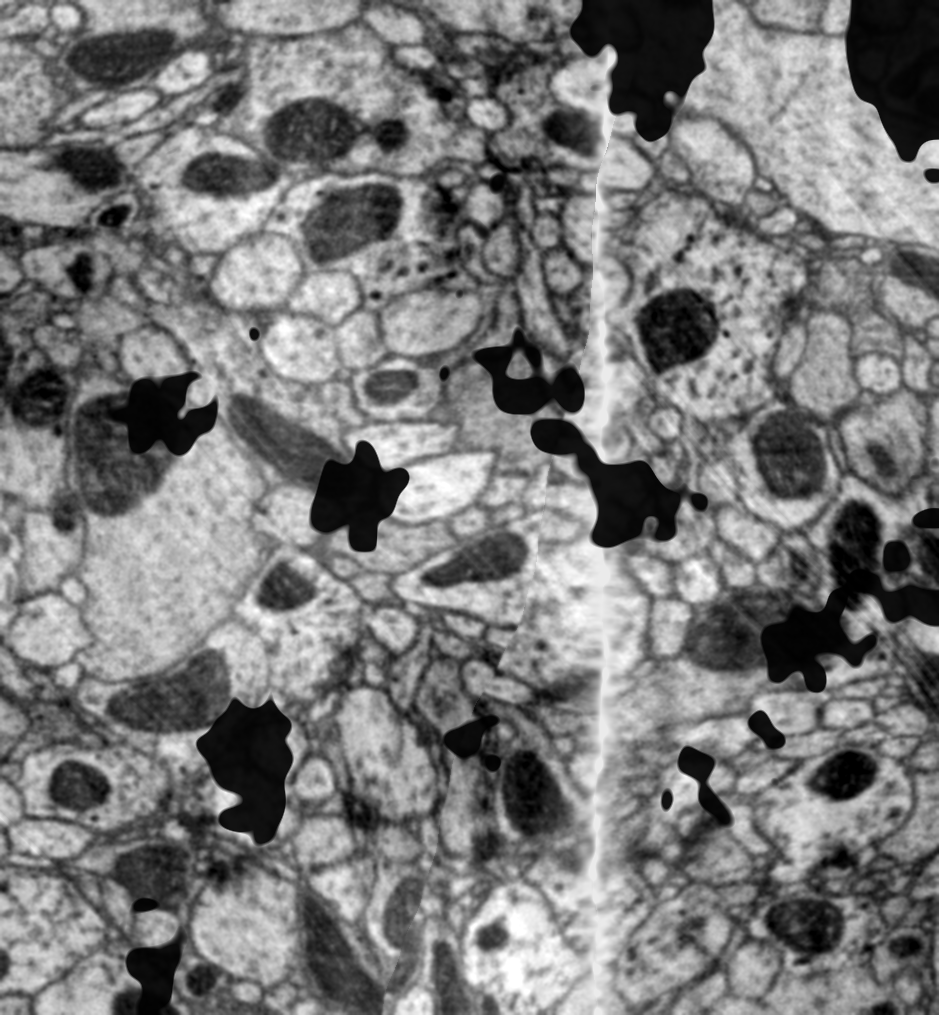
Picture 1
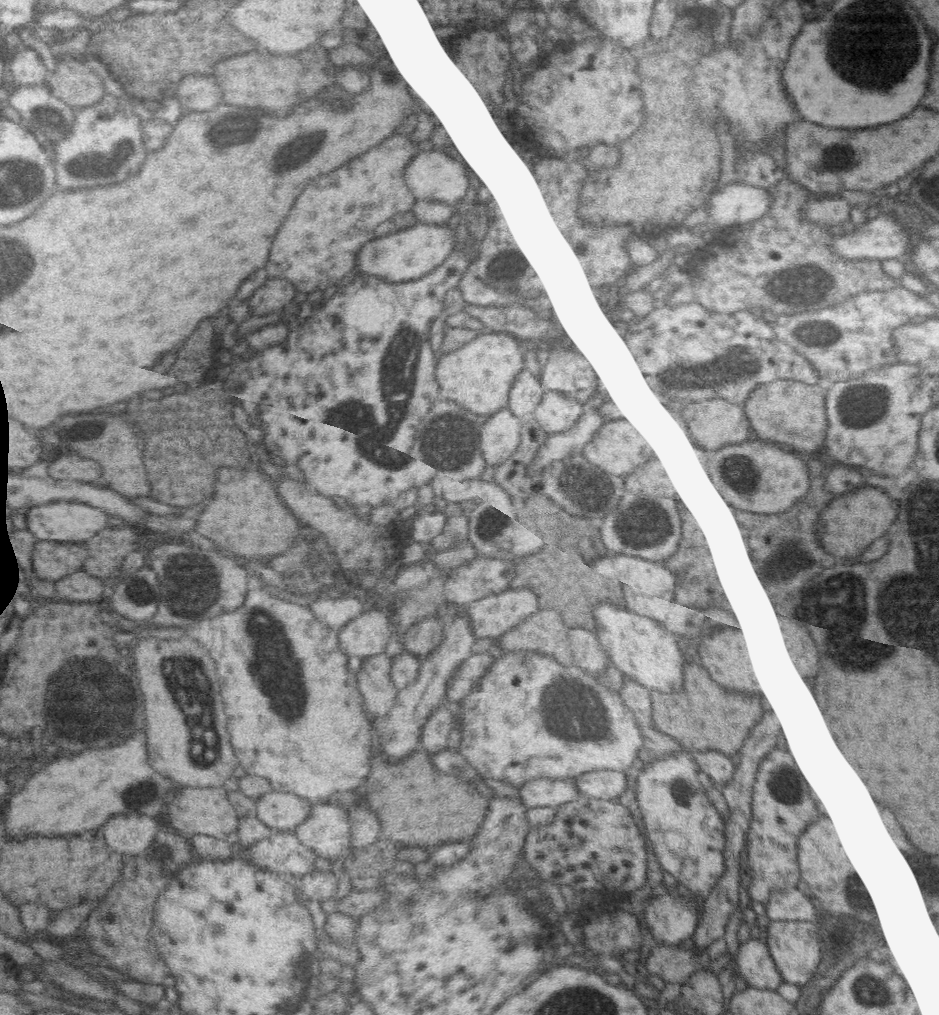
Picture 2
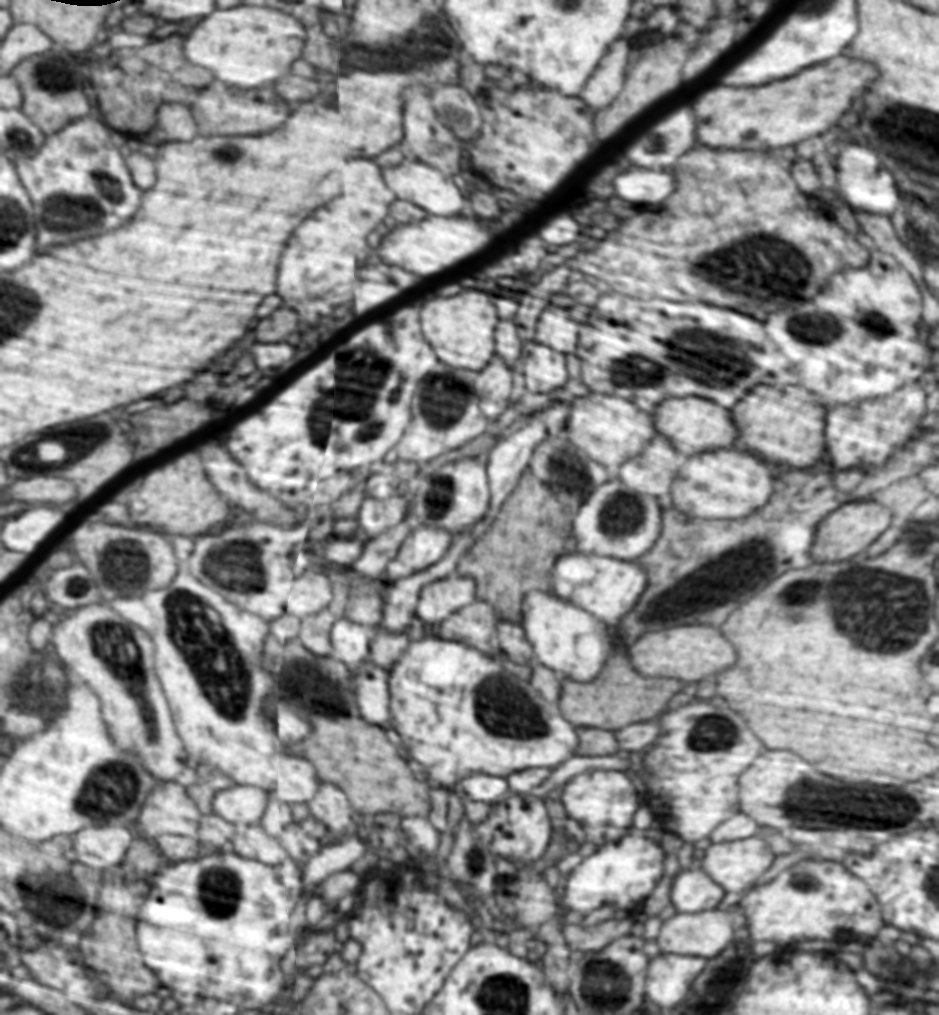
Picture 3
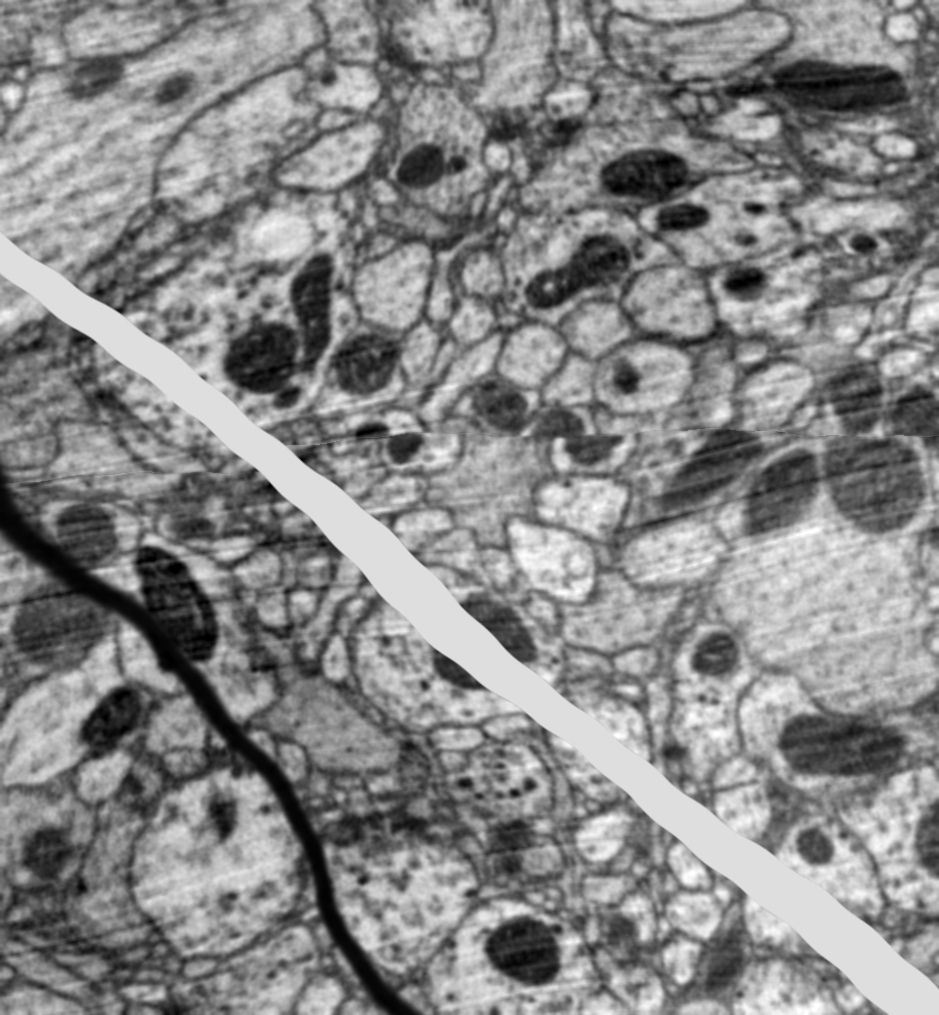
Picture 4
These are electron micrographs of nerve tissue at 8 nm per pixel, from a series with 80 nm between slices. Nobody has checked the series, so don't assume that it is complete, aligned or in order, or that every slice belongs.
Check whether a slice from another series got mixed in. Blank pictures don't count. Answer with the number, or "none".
none

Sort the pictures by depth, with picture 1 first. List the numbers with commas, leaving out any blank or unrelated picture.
1, 3, 4, 2

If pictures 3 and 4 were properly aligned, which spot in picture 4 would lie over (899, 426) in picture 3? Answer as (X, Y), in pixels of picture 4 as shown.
(794, 288)

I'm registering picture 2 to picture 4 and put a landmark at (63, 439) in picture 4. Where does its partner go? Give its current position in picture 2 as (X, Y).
(213, 483)

